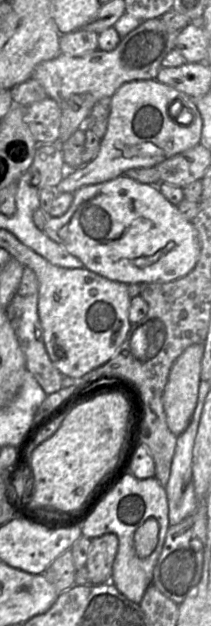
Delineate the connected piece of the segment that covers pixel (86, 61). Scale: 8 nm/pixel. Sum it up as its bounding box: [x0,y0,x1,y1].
[32,18,179,142]

